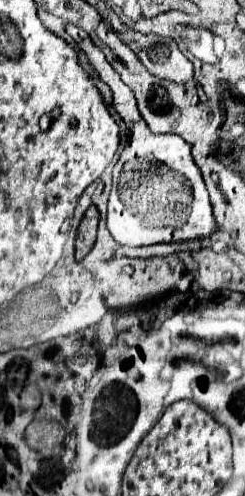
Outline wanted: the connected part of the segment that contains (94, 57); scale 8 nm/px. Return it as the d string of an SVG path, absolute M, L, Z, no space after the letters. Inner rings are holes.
M72 23L66 25L66 33L84 51L96 75L110 87L114 97L112 107L118 111L122 121L130 125L130 149L138 159L134 161L136 169L132 171L132 177L122 177L124 171L120 171L118 177L114 177L112 181L112 191L108 199L108 231L112 233L112 237L120 245L140 247L154 243L190 241L214 233L216 223L212 217L208 191L204 187L202 173L190 155L188 143L176 135L154 135L138 113L134 93L122 83L120 75L110 67L102 51L92 45L88 33Z

